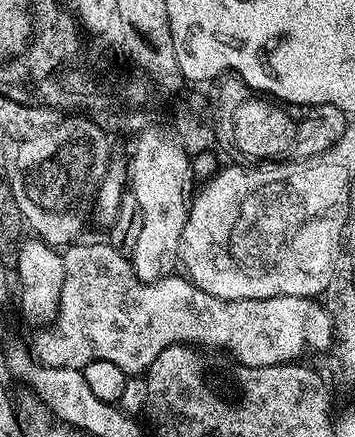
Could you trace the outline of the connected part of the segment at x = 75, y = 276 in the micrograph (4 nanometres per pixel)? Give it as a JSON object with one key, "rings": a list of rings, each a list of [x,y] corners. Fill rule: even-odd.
{"rings":[[[85,241],[77,242],[75,245],[69,246],[67,250],[63,252],[66,281],[62,285],[60,313],[56,316],[56,320],[54,320],[51,325],[37,330],[35,332],[36,340],[30,343],[32,354],[35,355],[40,363],[44,363],[47,367],[78,367],[83,369],[86,365],[90,365],[90,361],[114,361],[114,365],[118,365],[118,369],[122,369],[130,377],[136,377],[141,373],[147,372],[148,367],[154,361],[154,357],[158,357],[158,353],[162,353],[162,349],[170,349],[170,345],[178,345],[179,343],[222,351],[231,355],[237,363],[250,365],[251,367],[269,367],[270,365],[278,365],[279,363],[300,361],[305,358],[303,355],[308,355],[311,351],[324,351],[327,347],[329,350],[329,348],[333,346],[334,332],[332,329],[332,318],[319,298],[266,297],[265,299],[223,299],[222,297],[214,297],[210,293],[198,289],[189,279],[181,277],[176,273],[167,275],[167,277],[160,279],[157,283],[143,283],[134,273],[129,256],[125,254],[125,252],[117,251],[116,248],[112,246],[111,242],[84,242]]]}

